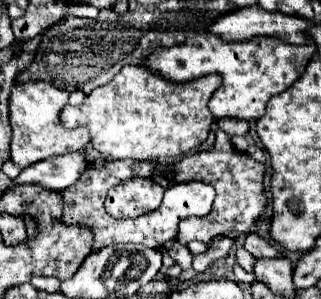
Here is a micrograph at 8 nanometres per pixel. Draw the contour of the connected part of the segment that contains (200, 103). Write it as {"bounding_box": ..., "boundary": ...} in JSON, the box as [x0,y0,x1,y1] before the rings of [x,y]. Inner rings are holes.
{"bounding_box":[60,66,220,160],"boundary":[[[124,66],[112,82],[92,90],[80,106],[68,104],[60,112],[60,122],[64,128],[86,126],[92,146],[106,158],[170,160],[198,148],[208,138],[214,122],[208,100],[218,86],[220,76],[216,74],[174,84],[152,74],[146,66]]]}

